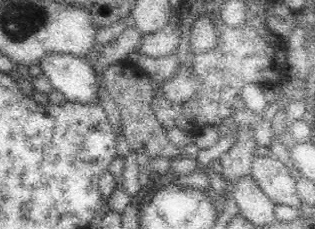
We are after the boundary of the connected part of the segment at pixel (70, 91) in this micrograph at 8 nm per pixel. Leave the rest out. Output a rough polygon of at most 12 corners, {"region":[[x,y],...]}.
{"region":[[54,55],[42,70],[66,101],[100,105],[84,57]]}

